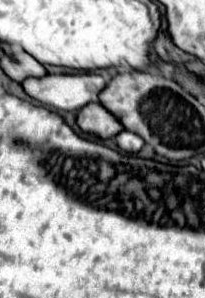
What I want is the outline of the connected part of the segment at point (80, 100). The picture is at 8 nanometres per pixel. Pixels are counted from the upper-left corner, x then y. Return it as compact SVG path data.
M75 73L45 75L43 79L29 77L21 85L29 97L45 107L59 111L77 111L87 103L97 101L107 81L97 73Z

